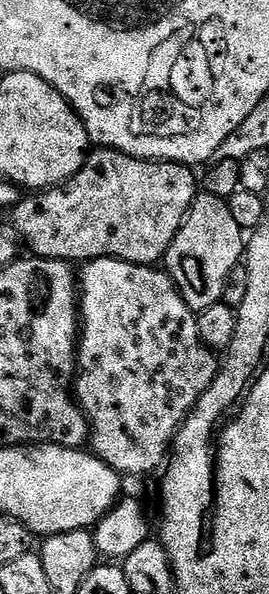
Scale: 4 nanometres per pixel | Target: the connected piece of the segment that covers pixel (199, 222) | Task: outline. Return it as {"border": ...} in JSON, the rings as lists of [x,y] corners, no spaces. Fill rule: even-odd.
{"border":[[[200,193],[192,202],[188,216],[184,218],[184,224],[178,229],[170,249],[164,254],[162,263],[174,281],[174,285],[182,293],[186,305],[190,305],[190,309],[198,313],[202,309],[210,309],[210,305],[223,300],[230,273],[234,273],[234,269],[241,266],[245,255],[246,233],[240,228],[238,221],[234,221],[227,199],[219,199],[213,195]]]}

